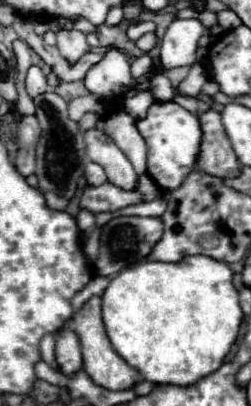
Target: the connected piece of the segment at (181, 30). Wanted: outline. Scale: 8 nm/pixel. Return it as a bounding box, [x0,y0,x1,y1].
[160,20,205,68]

